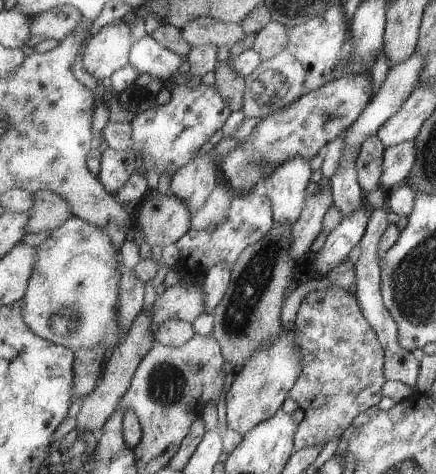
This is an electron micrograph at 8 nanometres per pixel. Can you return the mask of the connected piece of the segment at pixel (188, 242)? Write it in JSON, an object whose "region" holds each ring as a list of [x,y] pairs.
{"region":[[[251,192],[237,194],[233,198],[230,214],[222,224],[206,228],[206,230],[190,229],[175,243],[180,256],[173,268],[179,273],[182,281],[186,277],[201,280],[218,264],[226,263],[228,268],[233,269],[241,259],[242,252],[252,244],[265,239],[273,230],[274,223],[273,201],[268,198],[268,195],[254,196]]]}

